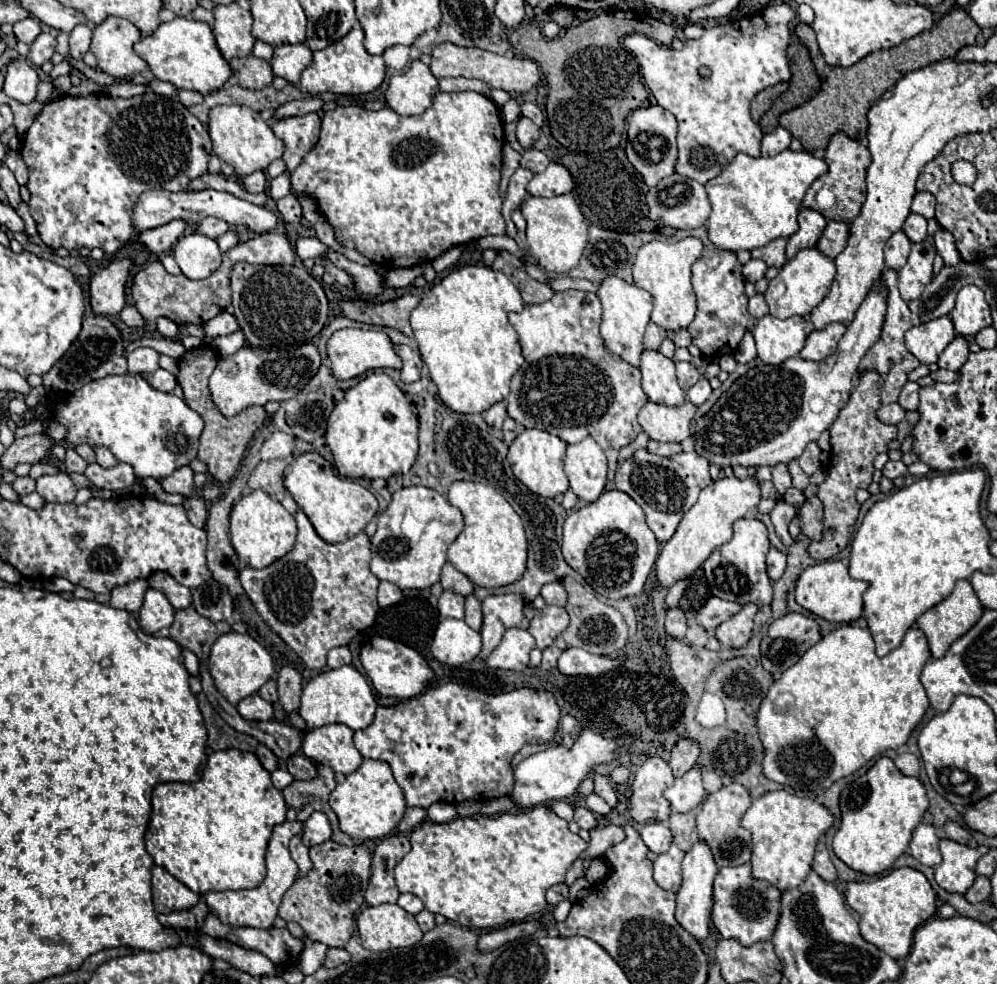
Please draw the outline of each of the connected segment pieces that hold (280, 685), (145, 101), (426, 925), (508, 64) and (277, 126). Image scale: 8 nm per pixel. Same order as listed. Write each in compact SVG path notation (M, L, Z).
M291 665L281 667L277 673L277 691L279 701L287 713L299 709L299 695L301 695L301 673Z
M151 91L129 99L113 99L107 95L69 97L63 95L43 107L39 117L27 129L19 150L27 169L31 193L29 209L37 223L37 231L45 245L65 249L103 249L113 255L133 235L131 213L141 193L149 189L187 191L191 179L207 173L211 153L209 131L189 113L177 97L163 97Z
M423 909L421 913L417 913L415 919L417 919L417 923L419 923L419 927L421 927L423 933L431 931L435 927L435 915L431 911L427 911L427 909Z
M439 43L431 55L431 71L437 79L441 77L473 77L487 83L491 89L503 89L509 95L525 95L541 83L537 63L525 57L503 57L477 47L457 47L453 43Z
M307 113L301 117L287 117L273 123L273 133L285 143L283 161L293 171L301 159L315 147L321 129L321 119L317 113Z

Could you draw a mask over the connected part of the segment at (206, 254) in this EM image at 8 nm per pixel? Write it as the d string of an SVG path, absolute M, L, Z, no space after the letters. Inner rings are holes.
M187 233L173 247L173 257L189 279L205 279L221 265L221 251L217 243L199 233Z

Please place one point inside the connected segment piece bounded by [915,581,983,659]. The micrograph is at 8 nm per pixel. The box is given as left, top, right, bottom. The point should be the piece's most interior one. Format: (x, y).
(954, 616)

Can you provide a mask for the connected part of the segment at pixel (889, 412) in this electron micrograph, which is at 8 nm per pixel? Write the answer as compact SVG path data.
M899 403L881 405L881 409L877 411L877 419L887 423L887 425L897 425L903 417L905 417L905 411L899 407Z

